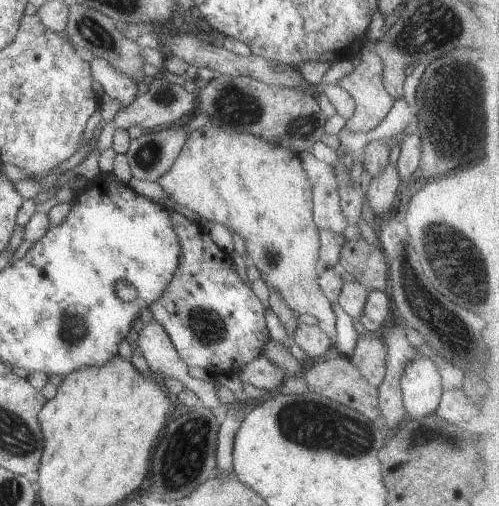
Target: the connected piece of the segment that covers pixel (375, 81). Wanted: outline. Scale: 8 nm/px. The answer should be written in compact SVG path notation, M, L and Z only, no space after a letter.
M366 52L361 55L360 65L355 67L348 75L340 78L337 85L345 89L355 101L354 115L345 122L346 129L354 132L371 132L388 115L395 99L386 91L382 79L383 61L375 53Z

